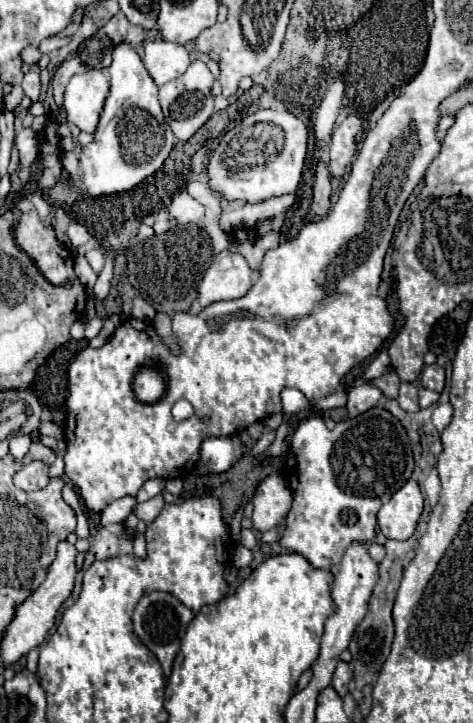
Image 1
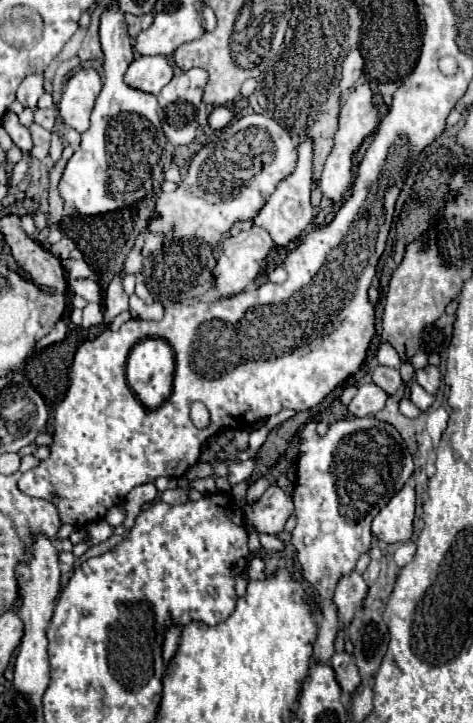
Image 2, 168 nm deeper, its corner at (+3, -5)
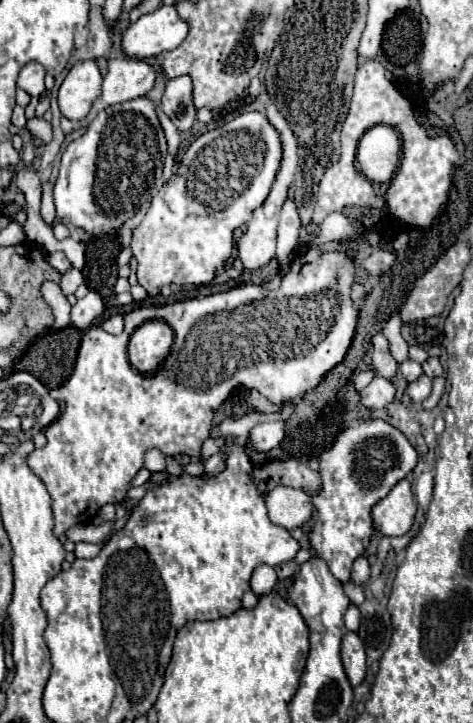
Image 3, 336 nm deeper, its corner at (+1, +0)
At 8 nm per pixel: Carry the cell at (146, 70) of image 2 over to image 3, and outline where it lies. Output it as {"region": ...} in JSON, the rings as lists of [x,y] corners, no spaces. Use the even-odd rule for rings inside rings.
{"region":[[[119,57],[109,61],[109,73],[103,79],[101,95],[93,101],[93,107],[89,115],[83,119],[83,123],[89,123],[95,119],[95,115],[115,103],[131,101],[135,97],[143,97],[157,81],[155,67],[141,59],[131,57]]]}

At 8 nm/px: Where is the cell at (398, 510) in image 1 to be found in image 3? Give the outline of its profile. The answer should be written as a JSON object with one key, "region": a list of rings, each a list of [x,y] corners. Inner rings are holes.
{"region":[[[403,479],[373,505],[373,525],[377,525],[383,535],[399,537],[411,529],[415,511],[417,503],[413,499],[411,483]]]}

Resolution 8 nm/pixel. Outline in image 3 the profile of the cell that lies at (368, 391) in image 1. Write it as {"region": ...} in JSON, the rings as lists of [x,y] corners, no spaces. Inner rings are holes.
{"region":[[[375,377],[363,391],[361,391],[361,403],[367,409],[381,409],[385,405],[389,405],[391,401],[395,401],[395,385],[393,381],[385,379],[385,377]]]}

